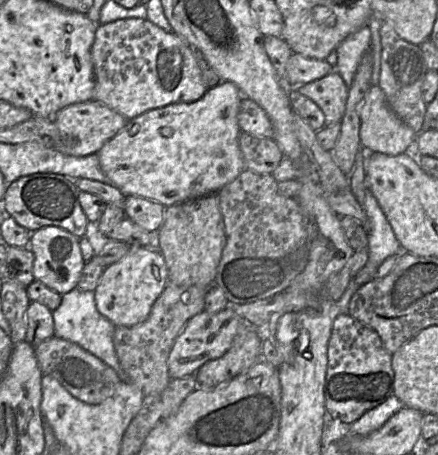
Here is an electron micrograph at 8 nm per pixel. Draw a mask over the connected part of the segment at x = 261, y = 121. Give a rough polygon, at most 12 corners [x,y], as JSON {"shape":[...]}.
{"shape":[[241,98],[237,120],[241,132],[274,138],[266,112]]}

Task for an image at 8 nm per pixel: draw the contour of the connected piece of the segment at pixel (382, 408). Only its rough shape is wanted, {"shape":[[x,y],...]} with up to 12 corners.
{"shape":[[393,394],[360,419],[347,433],[370,435],[404,408]]}

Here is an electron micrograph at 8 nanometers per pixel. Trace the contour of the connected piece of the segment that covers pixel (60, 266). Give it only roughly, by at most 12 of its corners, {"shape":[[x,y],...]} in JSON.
{"shape":[[60,227],[31,233],[33,276],[60,295],[85,264],[79,238]]}

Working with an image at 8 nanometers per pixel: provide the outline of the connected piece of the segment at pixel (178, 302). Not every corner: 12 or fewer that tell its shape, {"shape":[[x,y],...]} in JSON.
{"shape":[[167,284],[144,322],[115,326],[129,382],[169,384],[168,357],[209,286]]}

